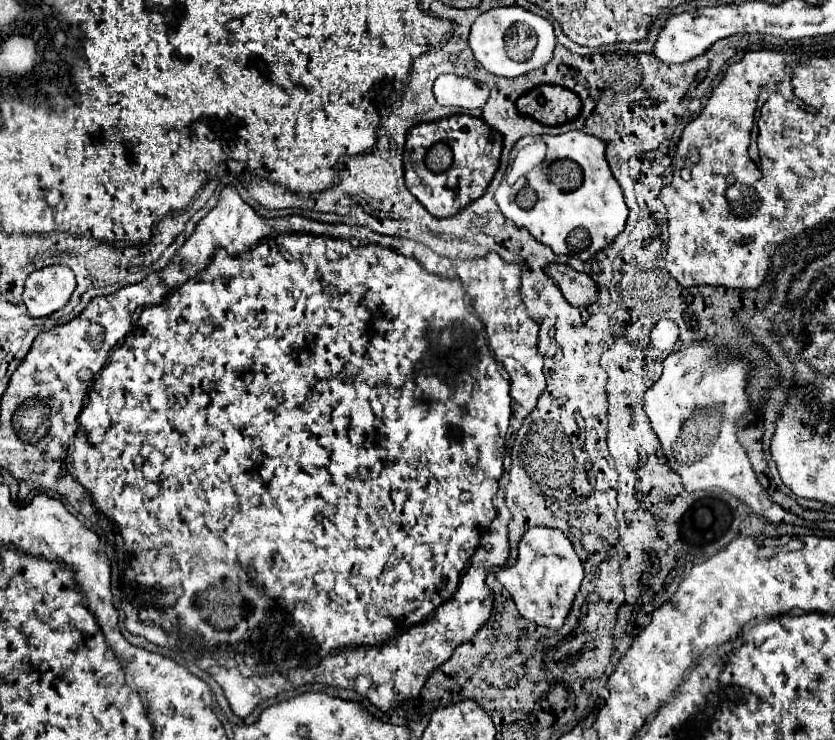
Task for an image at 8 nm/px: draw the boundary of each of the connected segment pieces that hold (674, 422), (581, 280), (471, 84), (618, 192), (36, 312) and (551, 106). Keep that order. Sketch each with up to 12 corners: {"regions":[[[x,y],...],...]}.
{"regions":[[[692,342],[644,394],[668,466],[770,524],[808,526],[736,440],[748,364]],[[564,264],[548,274],[572,306],[598,300],[598,284]],[[442,74],[434,96],[442,106],[480,108],[488,86]],[[542,136],[544,164],[494,198],[586,262],[628,206],[600,138]],[[56,264],[26,278],[24,304],[40,318],[64,308],[74,272]],[[536,86],[520,114],[558,126],[578,118],[580,98],[562,86]]]}

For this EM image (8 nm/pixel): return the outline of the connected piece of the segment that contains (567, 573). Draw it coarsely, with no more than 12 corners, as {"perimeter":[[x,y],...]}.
{"perimeter":[[530,528],[496,572],[518,612],[560,630],[584,578],[572,542]]}

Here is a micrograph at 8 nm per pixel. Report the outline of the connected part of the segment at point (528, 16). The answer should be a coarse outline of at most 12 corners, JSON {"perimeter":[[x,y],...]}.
{"perimeter":[[520,6],[472,24],[470,48],[496,76],[550,62],[550,20]]}

